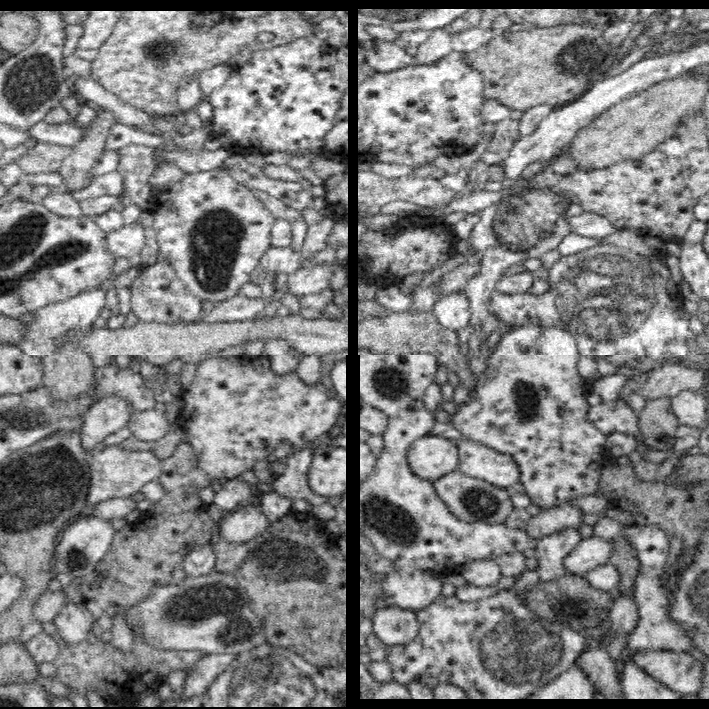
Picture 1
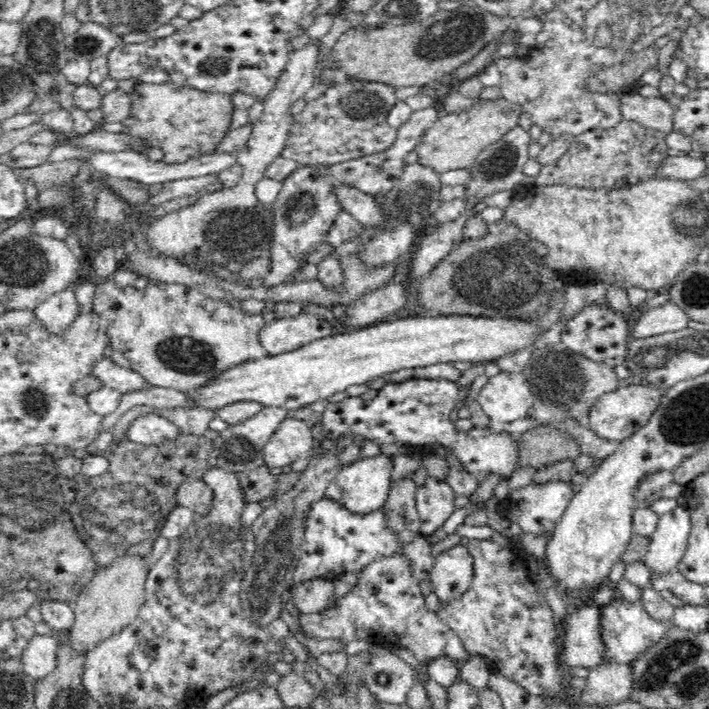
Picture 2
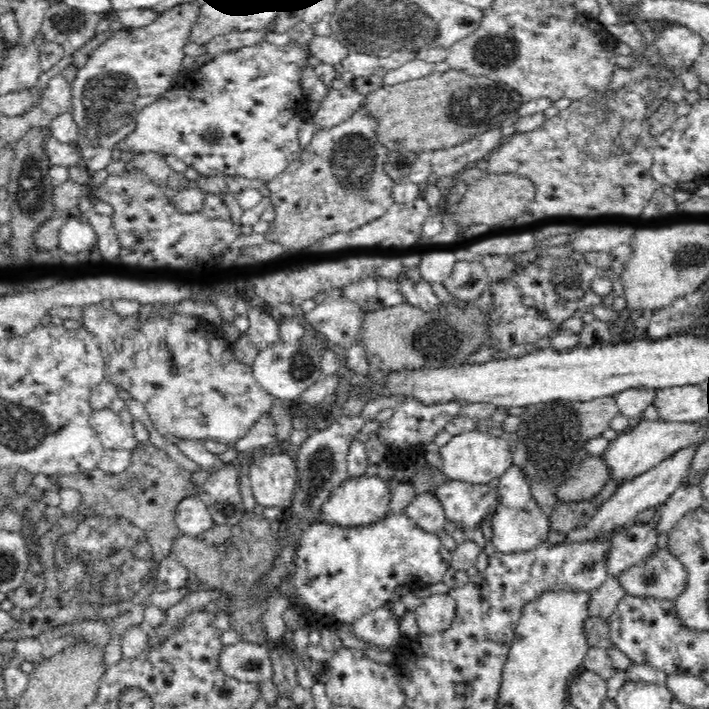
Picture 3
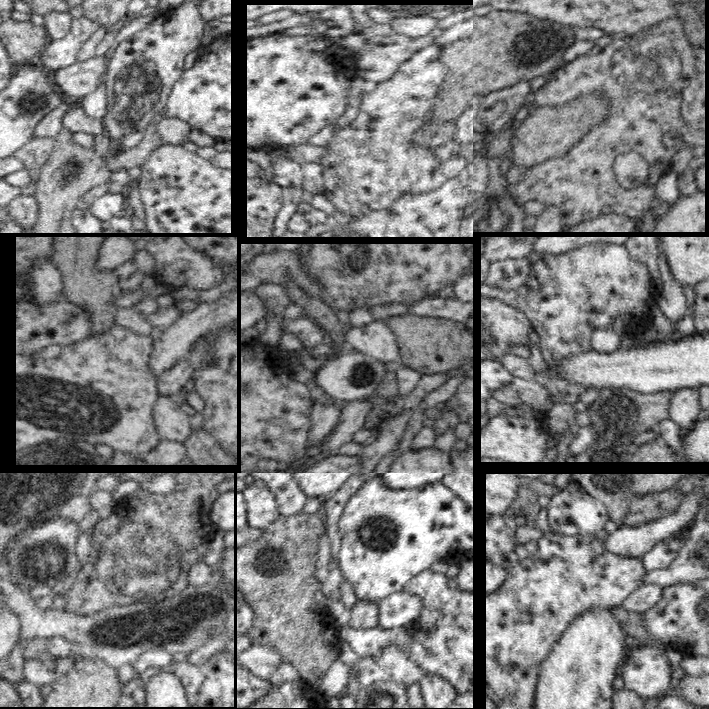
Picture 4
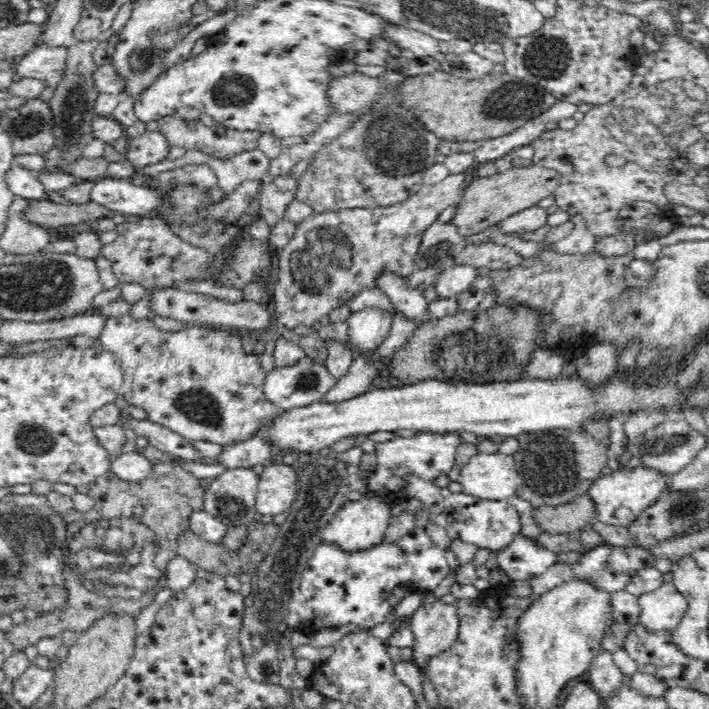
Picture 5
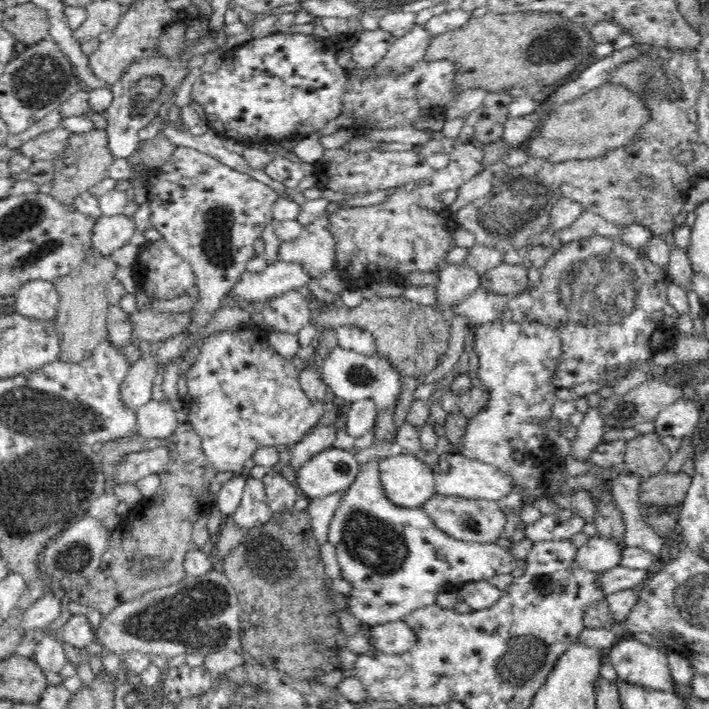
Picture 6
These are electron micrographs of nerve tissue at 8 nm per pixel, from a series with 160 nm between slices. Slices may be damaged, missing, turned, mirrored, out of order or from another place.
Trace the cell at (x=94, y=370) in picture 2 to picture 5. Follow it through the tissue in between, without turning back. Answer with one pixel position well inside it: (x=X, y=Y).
(x=161, y=438)

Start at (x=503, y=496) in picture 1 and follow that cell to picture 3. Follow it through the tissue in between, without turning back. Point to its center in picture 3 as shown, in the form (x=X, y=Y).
(x=425, y=510)

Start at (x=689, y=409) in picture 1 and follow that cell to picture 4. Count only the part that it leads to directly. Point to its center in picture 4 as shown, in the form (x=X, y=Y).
(x=685, y=406)

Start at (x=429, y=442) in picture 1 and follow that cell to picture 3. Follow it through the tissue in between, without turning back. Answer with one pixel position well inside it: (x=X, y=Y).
(x=358, y=502)

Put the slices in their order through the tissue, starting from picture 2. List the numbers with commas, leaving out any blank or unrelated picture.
2, 5, 3, 4, 6, 1

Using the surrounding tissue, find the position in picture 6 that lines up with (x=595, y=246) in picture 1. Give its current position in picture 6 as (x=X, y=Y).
(x=593, y=237)

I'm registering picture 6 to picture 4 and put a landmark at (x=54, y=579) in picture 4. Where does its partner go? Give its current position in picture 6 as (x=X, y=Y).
(x=67, y=574)

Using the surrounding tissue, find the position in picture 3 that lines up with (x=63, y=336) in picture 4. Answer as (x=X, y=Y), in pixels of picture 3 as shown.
(x=8, y=337)

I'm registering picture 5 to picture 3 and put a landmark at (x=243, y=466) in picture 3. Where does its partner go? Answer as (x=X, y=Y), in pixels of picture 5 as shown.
(x=252, y=476)

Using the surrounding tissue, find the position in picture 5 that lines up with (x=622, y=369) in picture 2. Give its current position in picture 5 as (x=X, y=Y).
(x=606, y=455)

